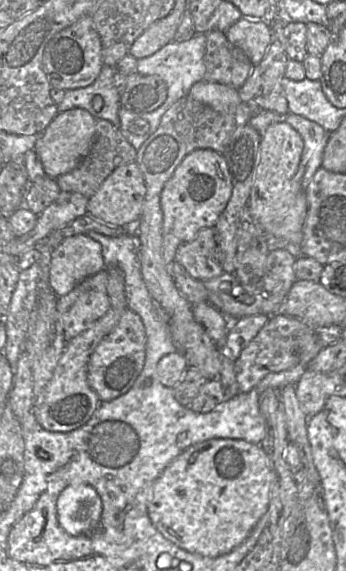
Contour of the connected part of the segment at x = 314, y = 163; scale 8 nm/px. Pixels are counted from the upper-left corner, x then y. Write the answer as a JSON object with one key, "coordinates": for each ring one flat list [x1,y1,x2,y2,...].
{"coordinates":[[288,113,283,119,300,134,304,142,297,180,305,188,305,185,321,167,323,151,330,133,319,124,298,115]]}

